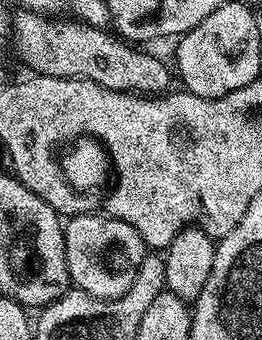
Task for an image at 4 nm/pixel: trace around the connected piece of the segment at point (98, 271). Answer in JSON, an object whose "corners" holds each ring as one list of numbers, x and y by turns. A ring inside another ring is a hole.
{"corners":[[83,213,65,220,64,253,68,261,71,284,77,290,88,293,92,297,111,300,128,293,128,289,132,289,132,281,136,281,136,273,140,269,140,261,147,255,148,248,142,242,140,233,136,233,136,229,132,229,132,225,128,225,119,219,114,219,108,213,101,214,89,215,89,213]]}

